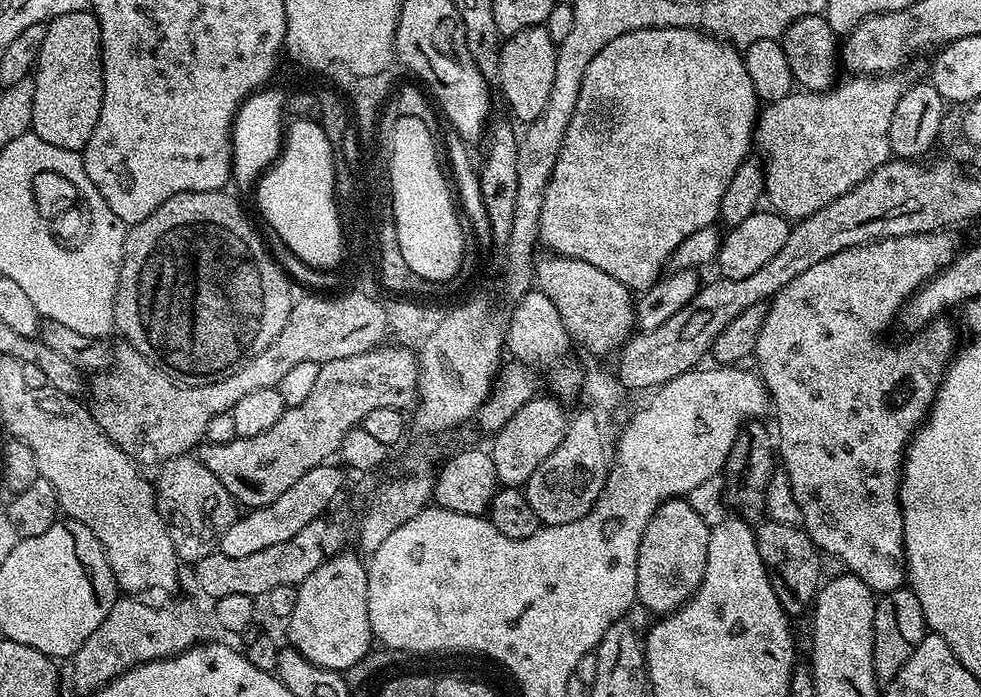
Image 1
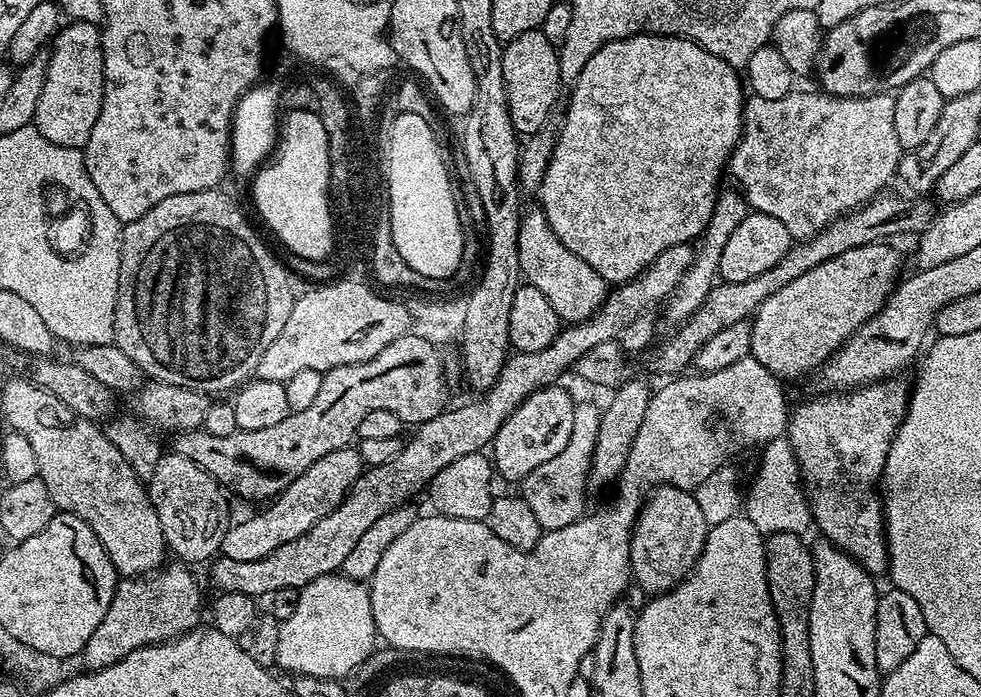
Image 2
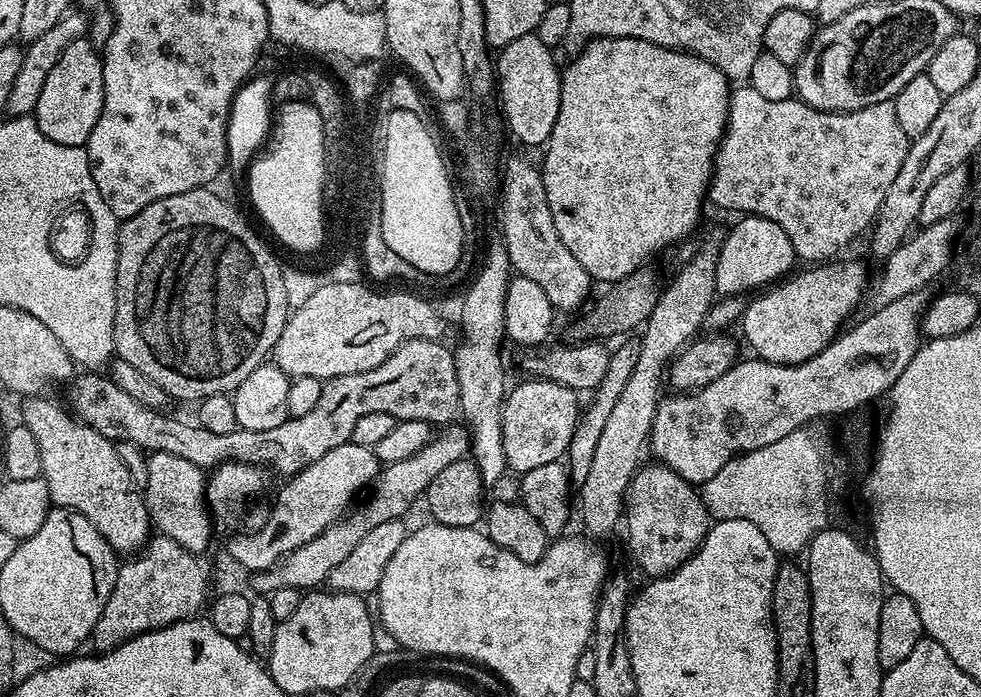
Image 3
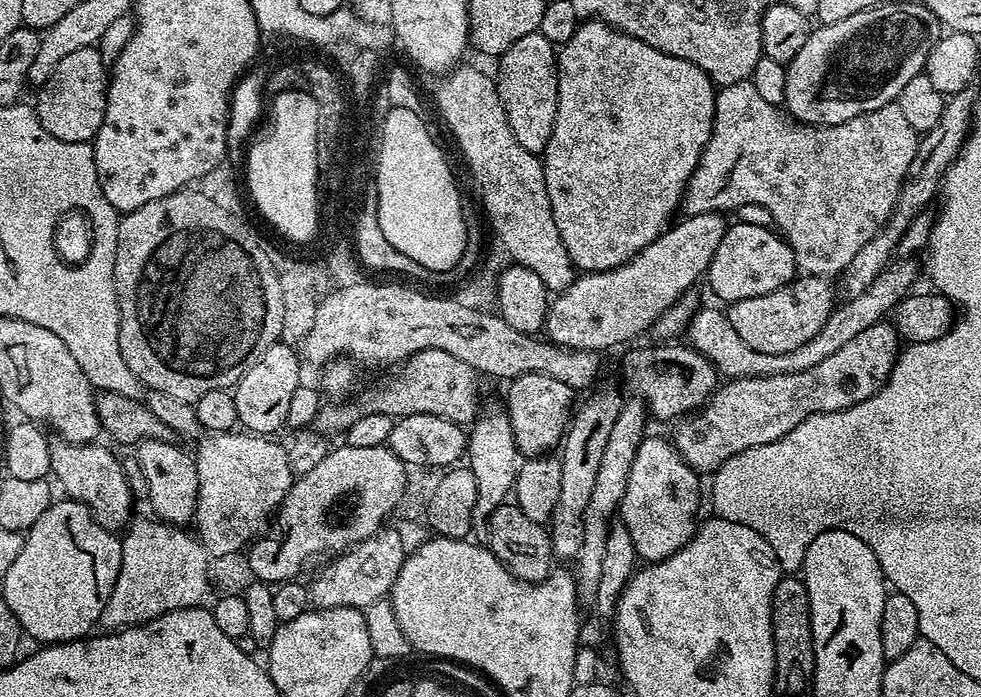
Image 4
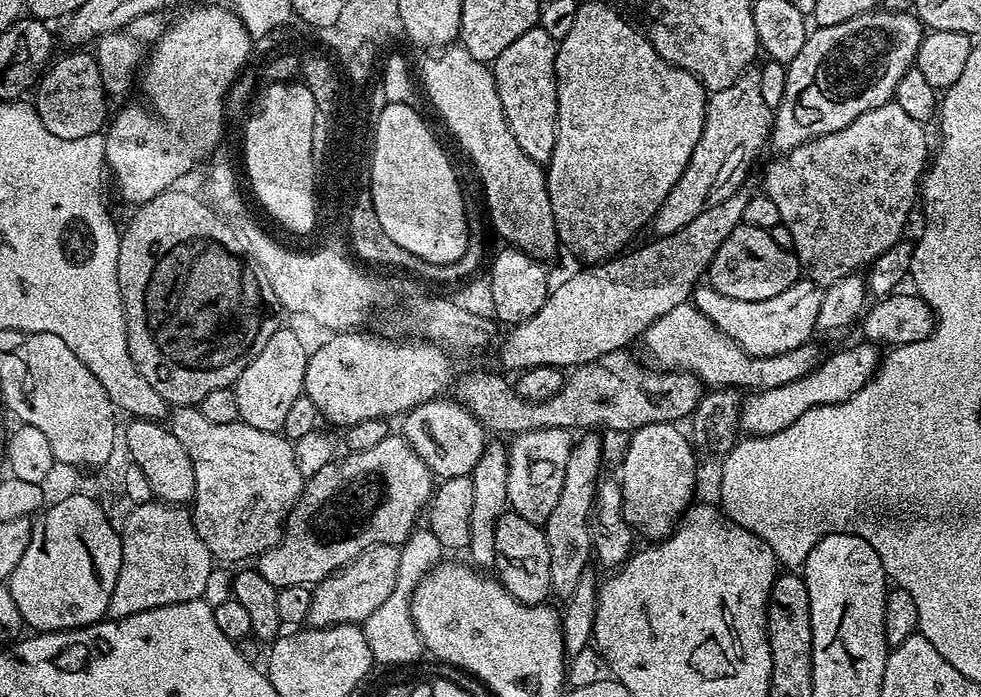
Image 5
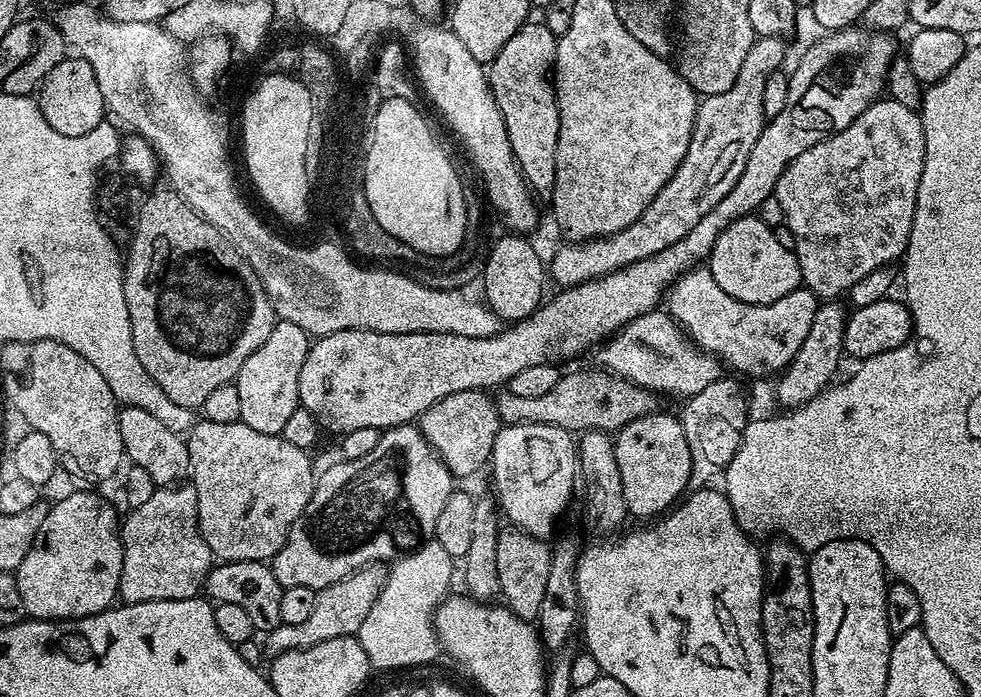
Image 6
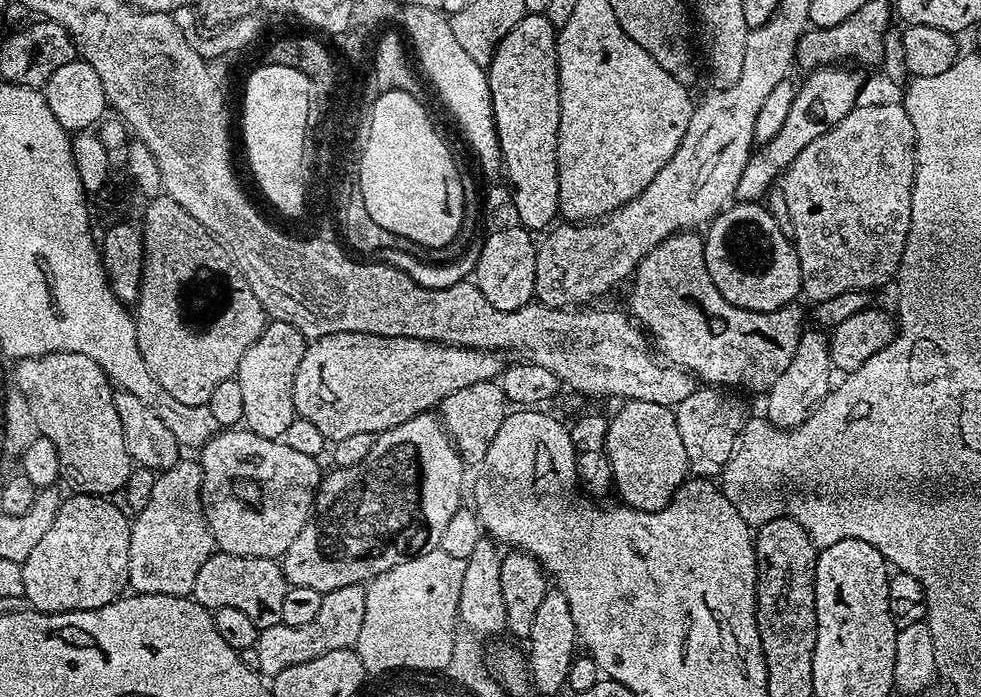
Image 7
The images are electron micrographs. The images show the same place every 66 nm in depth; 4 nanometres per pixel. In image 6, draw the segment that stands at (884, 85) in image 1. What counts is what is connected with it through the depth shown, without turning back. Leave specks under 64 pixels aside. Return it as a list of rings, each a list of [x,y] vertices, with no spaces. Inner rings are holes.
[[[753,50],[746,54],[746,62],[742,62],[742,70],[738,70],[738,82],[726,90],[726,94],[714,94],[705,96],[699,101],[696,109],[696,121],[690,138],[690,146],[686,146],[686,154],[678,166],[678,170],[658,190],[654,202],[646,206],[646,210],[636,222],[630,222],[624,230],[618,230],[618,234],[603,236],[597,240],[585,240],[583,242],[564,242],[561,248],[550,260],[550,280],[560,288],[573,288],[587,280],[593,280],[599,276],[605,276],[619,268],[630,266],[634,262],[640,262],[642,258],[650,258],[654,254],[666,250],[666,246],[674,246],[678,238],[686,238],[690,229],[706,215],[709,210],[714,210],[726,194],[730,194],[730,186],[738,182],[738,174],[742,174],[742,166],[746,166],[746,158],[750,158],[750,150],[754,142],[758,142],[760,131],[765,126],[766,117],[762,110],[762,90],[764,89],[764,77],[766,68],[760,65],[759,51]],[[881,98],[875,100],[865,112],[858,114],[858,118],[854,118],[854,122],[850,122],[850,126],[846,126],[846,130],[833,132],[822,142],[810,146],[810,150],[798,154],[798,158],[794,158],[794,162],[790,162],[785,166],[784,173],[780,175],[776,183],[774,200],[775,203],[780,203],[780,212],[784,215],[784,220],[788,223],[788,228],[792,231],[793,238],[796,239],[794,251],[798,258],[800,279],[803,287],[809,288],[821,301],[832,302],[847,294],[854,286],[854,282],[859,282],[861,278],[866,278],[866,274],[871,274],[879,268],[895,265],[903,257],[904,251],[908,249],[908,239],[910,238],[912,223],[914,222],[914,210],[916,209],[916,199],[918,198],[918,182],[922,182],[925,158],[926,138],[924,137],[924,127],[920,121],[919,111],[915,108],[902,106],[902,102],[897,100]]]

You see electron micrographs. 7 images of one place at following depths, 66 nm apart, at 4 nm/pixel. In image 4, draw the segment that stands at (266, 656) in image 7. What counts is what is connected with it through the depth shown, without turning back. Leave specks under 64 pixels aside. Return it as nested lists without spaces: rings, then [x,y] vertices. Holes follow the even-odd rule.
[[[385,526],[375,532],[370,538],[358,542],[353,548],[339,553],[329,559],[328,564],[313,580],[310,580],[310,600],[316,608],[358,608],[367,610],[371,604],[379,604],[391,593],[398,570],[404,565],[406,549],[402,546],[402,538],[395,527]]]

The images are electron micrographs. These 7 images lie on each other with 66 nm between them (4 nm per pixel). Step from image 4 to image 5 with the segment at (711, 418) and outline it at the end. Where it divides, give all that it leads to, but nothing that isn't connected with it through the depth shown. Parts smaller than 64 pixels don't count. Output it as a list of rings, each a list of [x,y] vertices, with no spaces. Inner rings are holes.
[[[860,342],[857,348],[844,348],[832,357],[825,359],[816,371],[798,378],[798,382],[786,382],[784,386],[762,388],[743,397],[740,406],[739,427],[746,430],[748,436],[769,436],[778,434],[790,426],[790,422],[798,422],[806,410],[814,410],[814,406],[826,406],[846,402],[866,386],[880,366],[882,352],[871,342]]]

